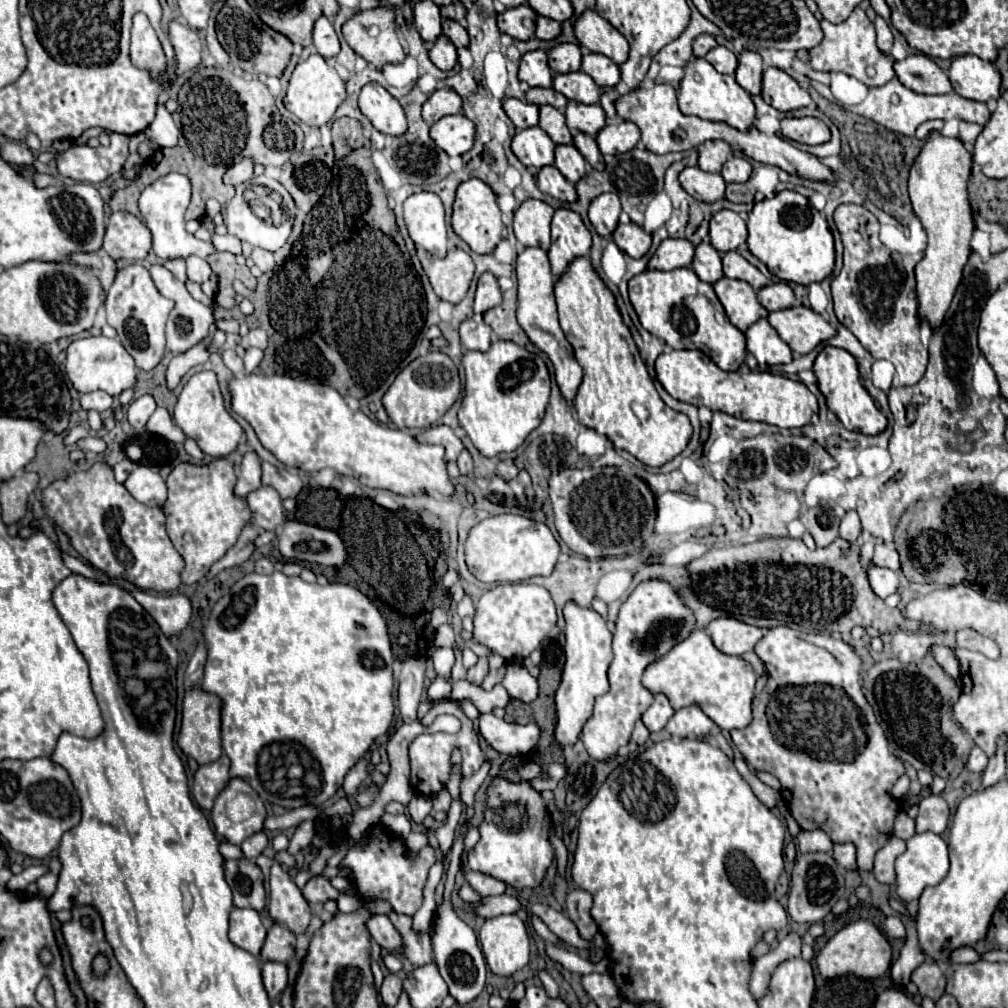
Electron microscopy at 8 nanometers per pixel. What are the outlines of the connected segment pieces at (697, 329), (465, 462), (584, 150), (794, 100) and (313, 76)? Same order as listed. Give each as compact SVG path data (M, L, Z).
M692 268L674 272L646 270L628 282L630 302L640 324L674 350L700 350L726 372L740 370L746 358L746 336L730 324L714 288L698 280Z
M462 450L462 454L458 456L458 468L460 468L460 476L472 474L472 458L470 458L468 450Z
M582 132L574 134L574 146L580 150L580 154L586 158L586 162L594 168L594 170L604 170L604 156L598 150L598 144L592 136L586 136Z
M780 68L764 70L762 98L780 112L792 112L812 102L810 94Z
M312 54L308 60L300 62L294 68L292 78L290 78L290 86L288 86L288 92L286 92L286 98L284 98L284 106L292 114L296 114L295 116L299 119L299 126L304 132L305 151L312 152L314 148L324 146L330 138L330 146L332 146L332 152L334 152L331 135L330 137L321 137L318 135L318 129L321 126L327 126L328 122L332 120L334 112L338 110L338 106L344 102L344 98L346 98L346 86L342 82L342 78L336 74L336 70L332 66L326 64L326 60L320 54Z

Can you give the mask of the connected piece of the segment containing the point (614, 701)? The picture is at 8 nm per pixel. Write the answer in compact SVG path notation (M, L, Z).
M664 580L642 582L622 604L612 640L614 660L608 670L610 690L604 696L598 696L598 700L594 702L594 718L588 720L582 730L582 744L594 760L608 762L618 754L620 746L628 744L636 720L654 700L654 694L642 688L640 682L644 668L650 662L662 658L676 642L682 642L692 630L696 630L694 614L682 604L682 598Z

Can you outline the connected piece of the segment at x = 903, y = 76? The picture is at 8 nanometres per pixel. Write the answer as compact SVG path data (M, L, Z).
M908 56L902 62L894 64L896 76L906 84L906 88L922 94L948 94L952 84L928 56Z

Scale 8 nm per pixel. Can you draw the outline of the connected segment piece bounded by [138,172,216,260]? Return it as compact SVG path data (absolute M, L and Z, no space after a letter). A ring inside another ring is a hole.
M172 172L172 174L166 174L166 176L158 178L150 186L146 186L144 192L140 194L140 200L138 200L140 216L152 232L152 250L158 258L162 258L162 260L188 258L192 254L196 254L200 258L206 258L212 252L216 252L212 242L196 240L192 234L186 232L184 212L186 212L188 204L190 204L190 182L184 174L178 174L178 172Z

